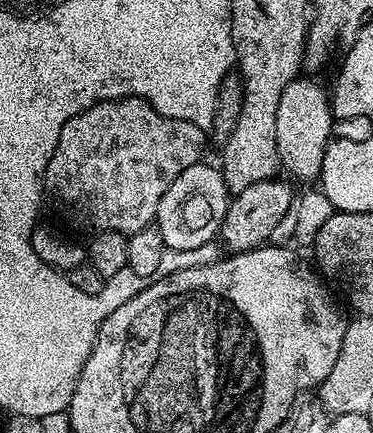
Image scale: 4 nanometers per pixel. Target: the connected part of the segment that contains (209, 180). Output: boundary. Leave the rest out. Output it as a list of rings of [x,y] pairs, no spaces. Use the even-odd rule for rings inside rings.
[[[207,161],[195,162],[186,172],[182,172],[166,188],[158,204],[155,225],[162,232],[162,240],[169,251],[198,248],[213,241],[220,234],[220,226],[228,211],[230,191],[224,183],[224,175],[219,169],[207,166]]]

